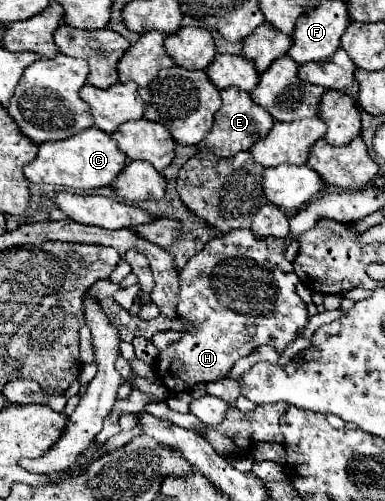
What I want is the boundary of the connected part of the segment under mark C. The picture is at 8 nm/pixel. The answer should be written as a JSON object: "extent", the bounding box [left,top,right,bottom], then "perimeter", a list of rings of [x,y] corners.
{"extent":[24,127,128,191],"perimeter":[[[92,127],[92,129],[84,129],[82,133],[76,133],[70,139],[44,141],[42,145],[38,145],[36,159],[24,165],[24,177],[30,183],[38,183],[38,185],[46,183],[46,185],[62,185],[74,191],[88,191],[88,189],[110,185],[116,179],[116,175],[122,171],[126,161],[128,159],[118,149],[116,141],[108,133]]]}

